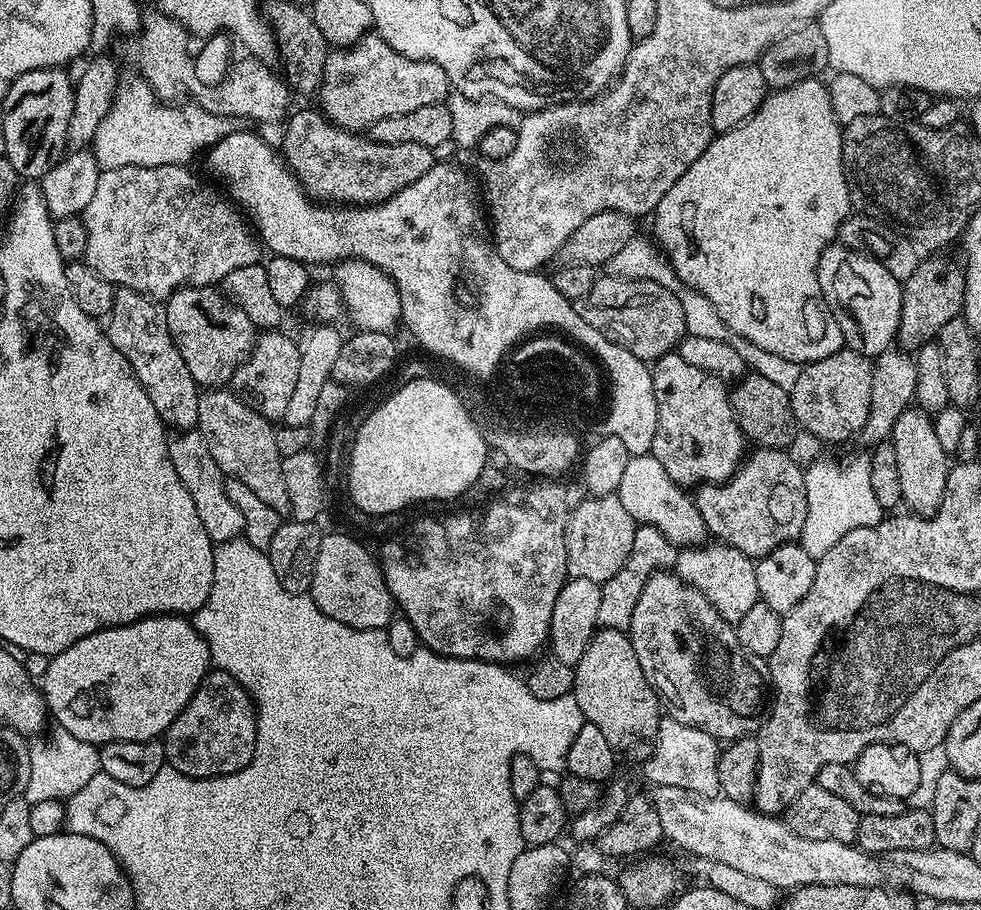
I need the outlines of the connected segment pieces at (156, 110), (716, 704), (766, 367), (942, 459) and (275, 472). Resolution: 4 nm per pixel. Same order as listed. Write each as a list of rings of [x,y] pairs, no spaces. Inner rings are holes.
[[[137,78],[119,85],[112,98],[108,113],[102,118],[94,138],[90,142],[90,151],[95,154],[101,169],[121,168],[122,166],[166,166],[167,164],[191,165],[196,155],[207,153],[212,145],[233,131],[234,124],[227,116],[219,116],[206,110],[198,103],[180,104],[165,102],[153,92],[147,80]]]
[[[656,571],[646,586],[642,586],[642,595],[638,597],[638,606],[634,606],[634,614],[626,631],[632,639],[634,654],[638,654],[638,663],[655,687],[671,719],[686,722],[686,726],[698,726],[698,730],[706,730],[706,734],[713,736],[717,742],[731,742],[741,736],[759,733],[766,719],[765,673],[751,655],[740,650],[727,652],[720,648],[720,636],[731,637],[733,625],[724,620],[718,610],[714,610],[714,606],[697,588],[671,571]]]
[[[637,238],[626,242],[626,246],[622,246],[622,250],[618,250],[618,254],[614,254],[614,258],[610,258],[610,262],[606,266],[607,275],[621,276],[627,280],[656,280],[658,286],[666,286],[666,290],[670,290],[678,298],[678,302],[682,302],[682,314],[686,318],[687,335],[727,340],[730,346],[734,346],[734,350],[738,350],[738,354],[742,354],[745,365],[753,373],[762,375],[767,381],[774,382],[777,386],[791,390],[794,382],[798,382],[801,365],[796,364],[790,358],[781,358],[779,354],[770,354],[770,350],[762,350],[762,346],[754,346],[754,342],[750,342],[744,336],[733,334],[726,326],[726,322],[722,322],[722,318],[718,318],[710,298],[706,298],[706,294],[683,284],[676,271],[673,270],[670,261],[662,258],[661,253],[654,247],[653,241],[648,240]]]
[[[909,406],[894,423],[890,443],[894,446],[894,459],[898,461],[898,482],[902,485],[903,507],[917,516],[932,516],[942,502],[950,467],[949,449],[938,442],[933,417],[919,406]]]
[[[221,386],[201,391],[196,428],[206,438],[206,446],[210,446],[210,454],[214,454],[214,462],[218,462],[225,477],[254,490],[281,518],[291,517],[290,494],[286,494],[286,478],[282,478],[282,458],[274,442],[273,421],[255,412],[235,392]]]

